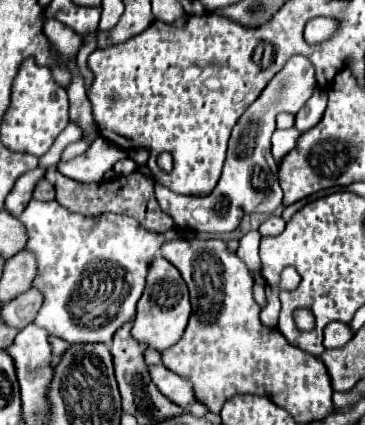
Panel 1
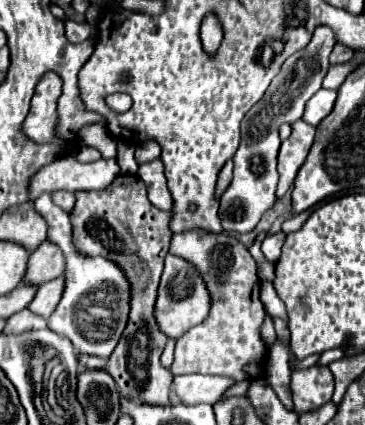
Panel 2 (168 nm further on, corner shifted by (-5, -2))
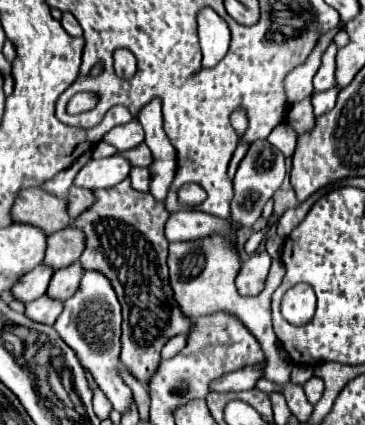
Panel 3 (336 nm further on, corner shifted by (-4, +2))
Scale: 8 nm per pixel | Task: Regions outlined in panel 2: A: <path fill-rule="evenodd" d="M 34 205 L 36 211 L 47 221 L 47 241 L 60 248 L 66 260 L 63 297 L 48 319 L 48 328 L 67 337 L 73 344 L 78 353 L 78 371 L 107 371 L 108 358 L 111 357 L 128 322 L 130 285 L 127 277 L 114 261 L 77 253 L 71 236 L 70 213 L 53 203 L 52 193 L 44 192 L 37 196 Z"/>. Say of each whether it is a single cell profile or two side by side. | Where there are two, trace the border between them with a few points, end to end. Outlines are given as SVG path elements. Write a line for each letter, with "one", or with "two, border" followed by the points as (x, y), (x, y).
A: two, border (78, 355), (95, 355), (107, 359)

